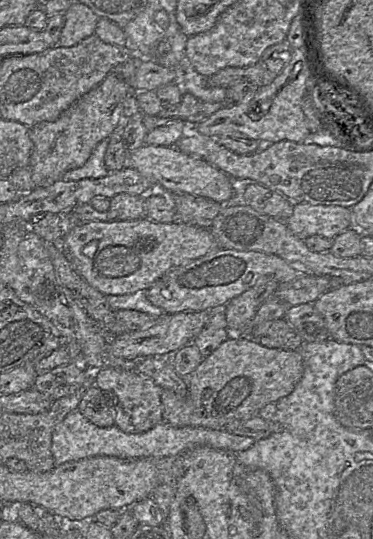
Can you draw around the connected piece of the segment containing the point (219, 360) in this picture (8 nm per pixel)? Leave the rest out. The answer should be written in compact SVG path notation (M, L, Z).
M231 334L185 378L188 387L185 396L163 389L163 421L175 427L224 429L232 421L254 417L267 404L289 395L303 372L301 351L266 348L248 336Z

